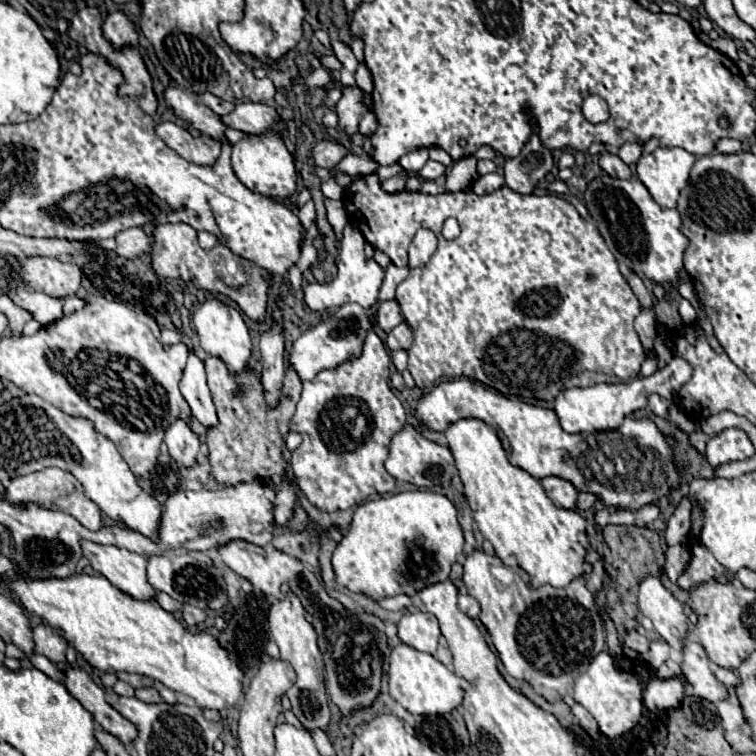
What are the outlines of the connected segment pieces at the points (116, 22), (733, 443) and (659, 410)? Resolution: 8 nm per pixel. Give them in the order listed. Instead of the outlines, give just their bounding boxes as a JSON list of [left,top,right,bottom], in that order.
[[103,11,137,47],[705,429,755,465],[647,395,669,417]]

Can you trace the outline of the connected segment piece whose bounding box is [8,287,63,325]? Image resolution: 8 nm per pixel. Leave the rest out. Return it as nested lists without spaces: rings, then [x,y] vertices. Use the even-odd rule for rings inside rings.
[[[10,287],[8,296],[15,305],[19,305],[21,309],[29,311],[33,315],[35,321],[39,321],[41,325],[49,325],[53,321],[57,321],[63,315],[63,303],[61,299],[37,293],[29,287]]]

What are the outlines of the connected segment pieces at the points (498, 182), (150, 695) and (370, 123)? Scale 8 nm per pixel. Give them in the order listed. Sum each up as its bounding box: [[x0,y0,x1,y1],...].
[[473,173,505,195],[135,687,161,703],[359,111,377,137]]

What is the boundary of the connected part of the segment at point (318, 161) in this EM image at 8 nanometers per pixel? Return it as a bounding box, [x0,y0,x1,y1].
[313,141,349,169]

